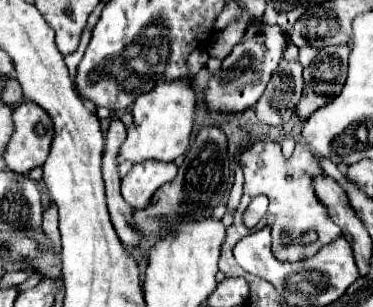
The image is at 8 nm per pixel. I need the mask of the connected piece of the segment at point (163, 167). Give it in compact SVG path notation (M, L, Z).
M146 160L134 164L122 180L122 196L134 208L146 208L152 194L166 182L174 180L178 166L174 162Z

